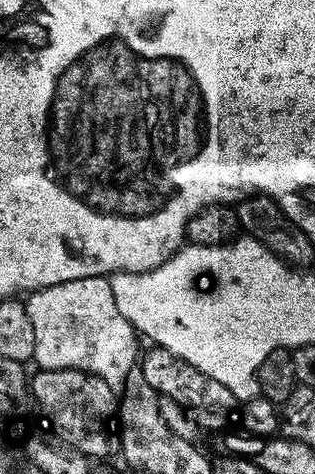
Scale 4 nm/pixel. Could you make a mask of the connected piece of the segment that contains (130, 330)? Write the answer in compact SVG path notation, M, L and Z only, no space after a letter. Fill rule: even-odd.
M81 277L61 285L49 285L26 296L25 306L35 338L34 362L42 370L77 369L101 377L105 385L122 388L129 369L137 365L137 332L113 301L110 278Z

